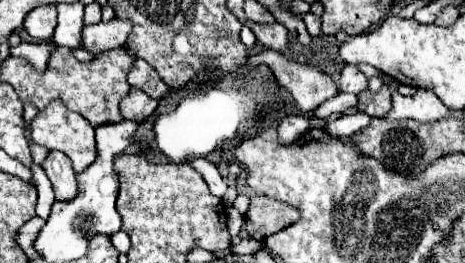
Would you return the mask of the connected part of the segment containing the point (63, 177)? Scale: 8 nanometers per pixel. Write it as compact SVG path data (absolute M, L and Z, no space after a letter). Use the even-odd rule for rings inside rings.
M49 152L45 162L41 164L47 178L53 184L53 192L57 200L71 200L77 196L77 180L75 172L69 164L69 158L61 152Z

